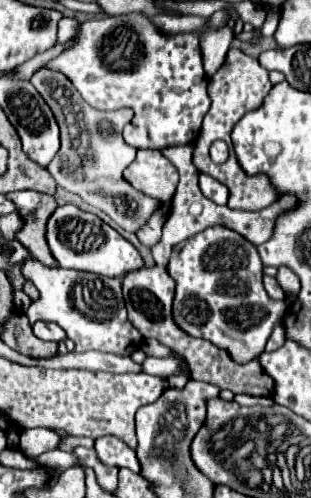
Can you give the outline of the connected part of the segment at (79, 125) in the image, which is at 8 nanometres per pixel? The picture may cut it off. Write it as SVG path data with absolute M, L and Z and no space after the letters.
M50 68L36 70L30 80L54 112L54 118L60 126L62 146L54 160L48 164L48 172L54 176L56 184L106 212L120 228L136 232L142 226L142 222L150 218L154 208L158 208L158 200L142 196L142 192L130 188L130 184L126 184L126 180L122 178L122 170L128 168L136 156L136 150L128 148L128 144L122 140L122 128L132 118L130 108L114 112L96 110L90 104L86 104L80 96L72 98L72 92L76 92L72 82L62 72Z

